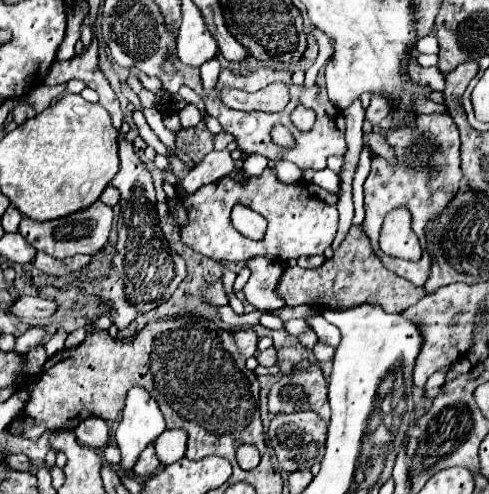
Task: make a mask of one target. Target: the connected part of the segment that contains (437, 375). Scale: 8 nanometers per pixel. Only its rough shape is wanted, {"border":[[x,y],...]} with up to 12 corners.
{"border":[[435,372],[425,384],[425,391],[437,391],[445,383],[446,374]]}

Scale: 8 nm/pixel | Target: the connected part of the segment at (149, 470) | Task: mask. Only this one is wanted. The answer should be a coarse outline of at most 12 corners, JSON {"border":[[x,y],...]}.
{"border":[[153,443],[139,455],[133,473],[149,477],[159,469]]}

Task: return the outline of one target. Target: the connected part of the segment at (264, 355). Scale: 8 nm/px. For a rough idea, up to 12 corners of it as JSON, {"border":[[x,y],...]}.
{"border":[[275,347],[259,351],[257,363],[263,367],[273,367],[277,359]]}

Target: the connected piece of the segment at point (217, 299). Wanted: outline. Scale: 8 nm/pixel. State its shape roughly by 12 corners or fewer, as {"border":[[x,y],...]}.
{"border":[[223,281],[203,289],[207,301],[213,305],[229,305]]}

